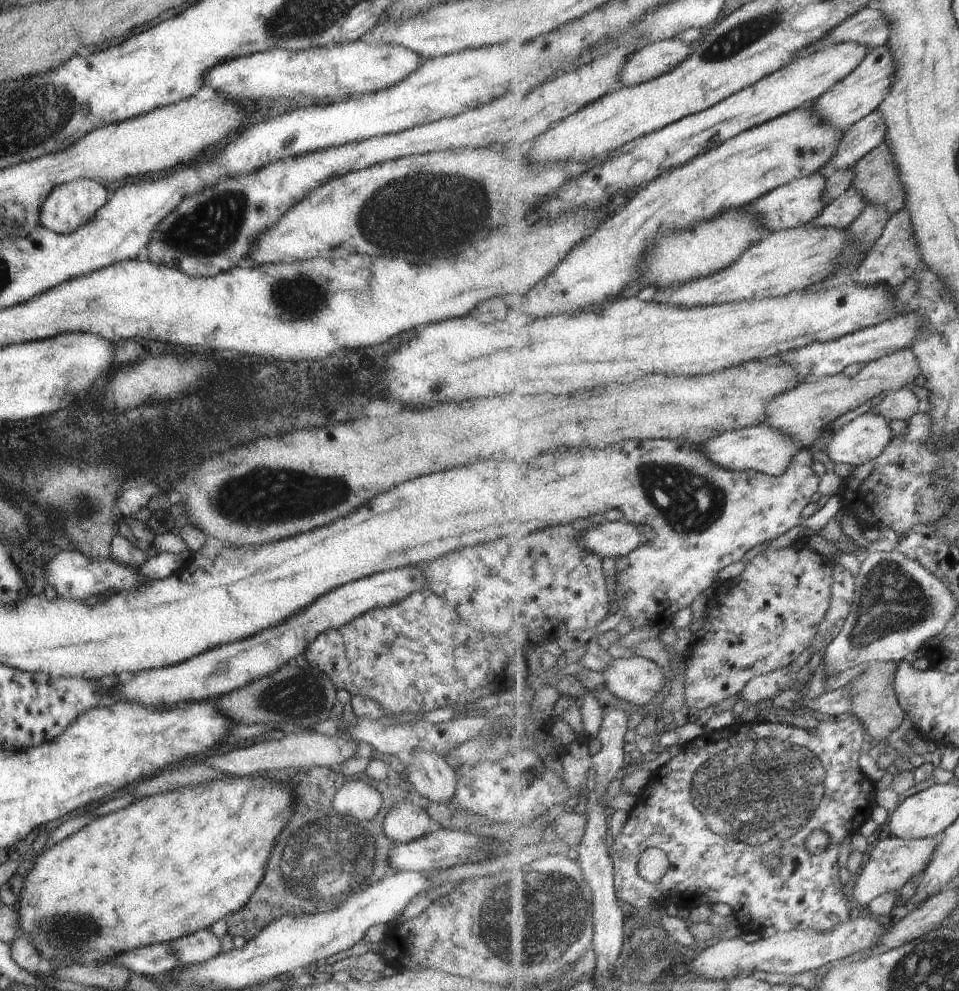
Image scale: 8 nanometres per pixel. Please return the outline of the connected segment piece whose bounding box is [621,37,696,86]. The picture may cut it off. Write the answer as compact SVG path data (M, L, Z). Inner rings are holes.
M678 37L644 46L624 64L622 83L633 86L661 78L682 65L695 49Z

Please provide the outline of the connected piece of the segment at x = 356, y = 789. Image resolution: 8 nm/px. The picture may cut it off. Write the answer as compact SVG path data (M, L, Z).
M352 780L344 782L334 794L332 805L337 812L368 821L381 806L382 796L378 790L367 784Z

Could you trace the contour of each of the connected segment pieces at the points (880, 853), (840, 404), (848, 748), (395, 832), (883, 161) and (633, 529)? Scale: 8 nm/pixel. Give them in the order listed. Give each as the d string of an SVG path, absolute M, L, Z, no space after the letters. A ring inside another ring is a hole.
M888 836L880 841L870 852L869 860L864 864L862 872L853 886L852 896L859 902L859 907L869 906L871 901L888 892L898 892L911 878L921 876L930 865L939 843L937 836L922 839L902 839L897 836Z
M911 349L900 350L866 364L857 376L851 378L841 373L823 378L816 383L807 381L800 383L793 390L770 402L765 424L791 435L801 446L809 447L843 414L863 406L867 400L879 394L886 395L891 391L901 390L909 384L918 383L923 383L923 376L917 355Z
M769 705L758 711L755 720L757 722L745 723L739 721L723 730L704 731L703 734L682 745L681 750L668 763L661 765L654 771L651 784L645 786L645 790L637 797L633 808L627 812L627 820L620 835L613 837L609 845L611 848L610 855L614 862L614 879L618 895L621 900L637 908L655 907L656 905L665 908L673 904L677 908L686 908L690 912L701 905L713 906L715 903L727 903L734 910L733 917L738 925L737 933L757 933L763 939L795 929L832 931L852 918L849 896L843 892L843 885L839 880L839 848L841 848L841 842L850 835L859 832L863 822L867 822L871 818L873 810L878 806L879 788L877 784L859 769L859 756L861 756L865 729L859 723L859 718L852 714L837 717L837 719L817 721L811 713L797 715L792 710L774 708ZM814 830L824 830L832 838L830 848L821 856L811 855L804 848L804 840ZM648 848L664 850L670 860L667 874L656 883L645 880L637 872L639 859ZM770 854L783 856L782 863L774 872L770 872L770 868L765 862L766 857L769 857Z
M405 801L391 807L382 820L384 835L395 845L415 840L433 827L424 809Z
M887 140L859 160L854 171L853 187L860 190L867 205L886 206L892 216L906 207L907 193Z
M606 520L583 532L580 541L583 542L584 547L601 558L624 557L647 542L641 527L627 521Z

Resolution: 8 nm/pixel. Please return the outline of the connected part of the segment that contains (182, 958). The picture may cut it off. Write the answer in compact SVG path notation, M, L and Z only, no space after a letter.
M207 928L177 937L167 944L183 966L203 962L214 957L219 953L220 940Z

